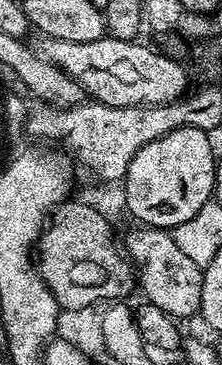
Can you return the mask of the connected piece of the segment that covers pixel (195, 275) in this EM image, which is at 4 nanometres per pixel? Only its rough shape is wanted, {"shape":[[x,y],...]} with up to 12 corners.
{"shape":[[135,227],[124,251],[145,303],[183,322],[202,273],[165,228]]}

